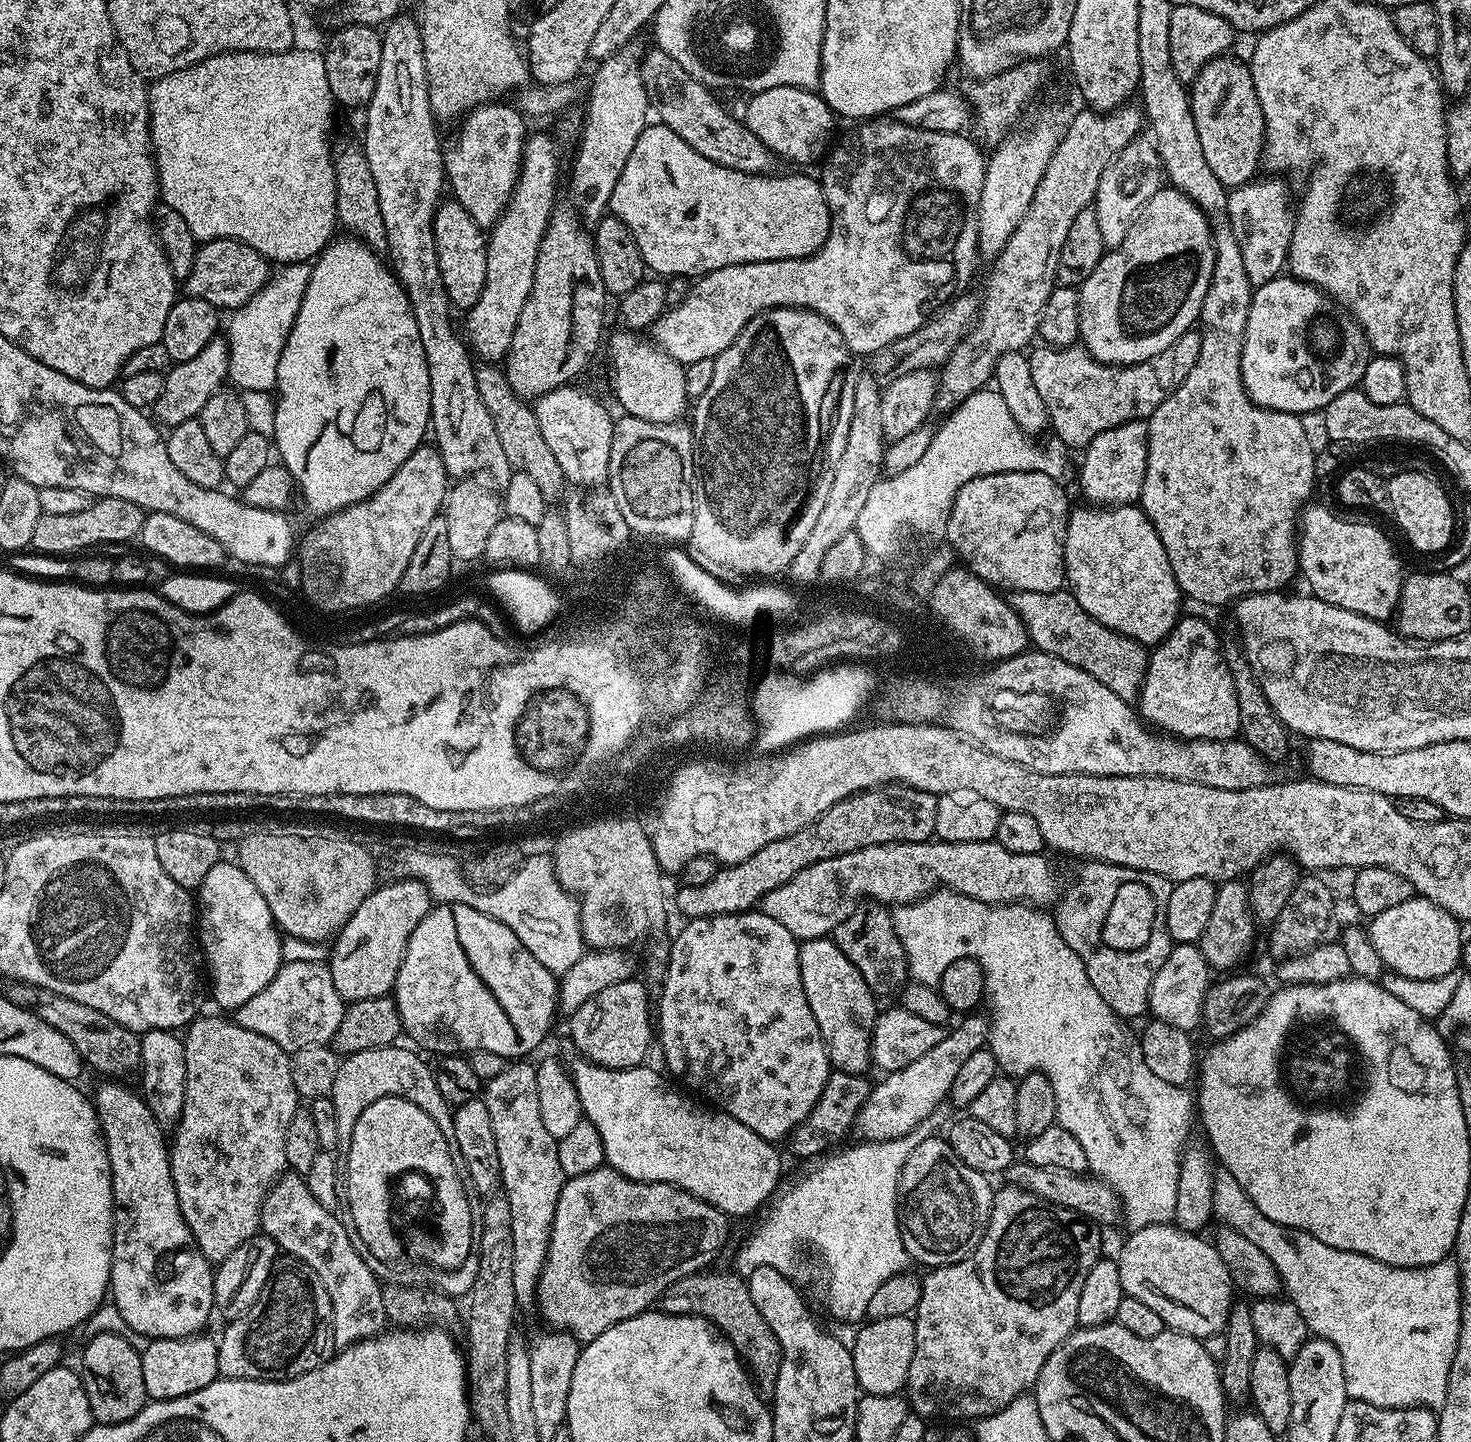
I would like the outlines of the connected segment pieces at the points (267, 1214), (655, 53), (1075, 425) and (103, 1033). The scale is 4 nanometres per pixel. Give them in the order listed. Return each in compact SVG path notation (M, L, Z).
M284 1174L273 1184L268 1196L260 1207L260 1227L263 1235L269 1236L276 1243L281 1253L289 1252L289 1257L300 1260L326 1286L326 1294L332 1307L330 1336L333 1341L341 1340L341 1345L348 1346L357 1340L366 1340L377 1335L385 1327L386 1317L382 1306L382 1284L370 1267L362 1265L357 1242L351 1241L337 1213L328 1212L314 1194L310 1194L308 1181L300 1174Z
M658 46L653 47L649 53L647 51L641 59L640 72L643 85L646 86L647 100L655 117L668 129L674 130L698 154L702 154L702 158L710 158L710 162L726 166L730 170L759 176L775 169L772 167L778 164L777 155L747 128L739 115L731 116L716 101L717 93L713 89L698 82L665 51Z
M1189 330L1174 346L1166 346L1162 354L1146 362L1123 366L1098 362L1083 346L1039 347L1033 347L1027 357L1035 389L1048 411L1051 431L1056 431L1053 432L1055 439L1061 440L1065 448L1083 450L1102 430L1112 430L1131 420L1147 421L1186 374L1190 374L1194 362L1198 362L1200 333Z
M12 982L7 985L6 995L14 1006L24 1008L27 1012L34 1013L42 1022L54 1026L70 1042L74 1042L74 1050L84 1060L89 1069L101 1072L104 1078L128 1078L131 1074L139 1073L142 1046L140 1036L131 1032L126 1026L114 1022L102 1010L94 1010L94 1006L82 1006L82 1002L74 1002L74 998L66 998L62 994L54 994L45 988L35 988L33 984Z

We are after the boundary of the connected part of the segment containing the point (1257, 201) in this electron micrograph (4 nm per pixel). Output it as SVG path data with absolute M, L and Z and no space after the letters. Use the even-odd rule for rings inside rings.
M1253 179L1247 184L1231 189L1228 194L1228 213L1234 238L1242 250L1242 266L1246 266L1246 278L1254 286L1276 279L1285 271L1288 263L1288 251L1296 225L1294 200L1288 197L1288 188L1283 179Z

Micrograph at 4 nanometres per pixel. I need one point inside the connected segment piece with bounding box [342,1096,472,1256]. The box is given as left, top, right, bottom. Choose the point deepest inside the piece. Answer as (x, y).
(391, 1133)

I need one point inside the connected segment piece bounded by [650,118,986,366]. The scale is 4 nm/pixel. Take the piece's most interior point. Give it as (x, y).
(902, 202)

